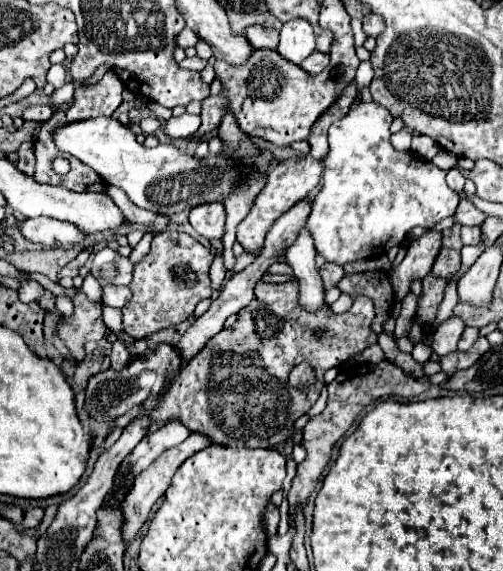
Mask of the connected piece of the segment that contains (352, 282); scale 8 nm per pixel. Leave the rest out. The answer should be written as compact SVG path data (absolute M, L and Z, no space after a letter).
M374 271L374 273L356 273L344 275L338 281L338 289L352 297L366 295L374 301L376 317L374 317L374 331L382 333L382 323L390 317L390 307L394 303L394 293L390 287L388 273Z

